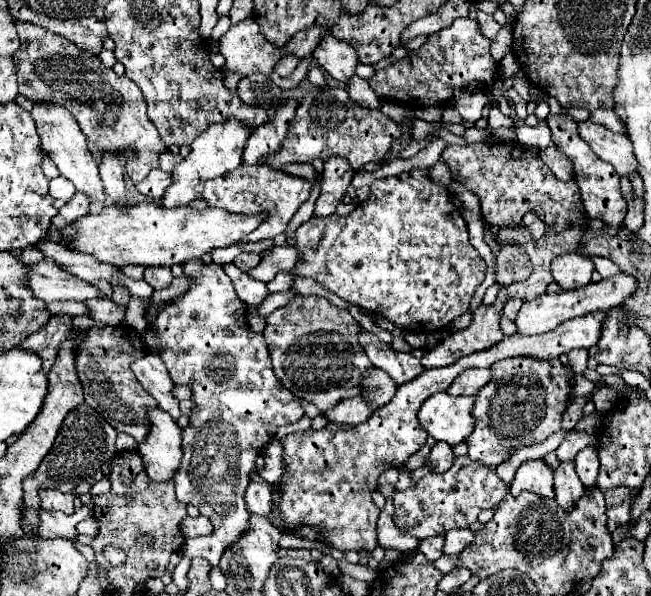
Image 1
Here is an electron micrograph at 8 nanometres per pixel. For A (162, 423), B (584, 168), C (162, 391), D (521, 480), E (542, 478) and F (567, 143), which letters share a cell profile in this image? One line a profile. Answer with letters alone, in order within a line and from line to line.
A
B F
C
D E

